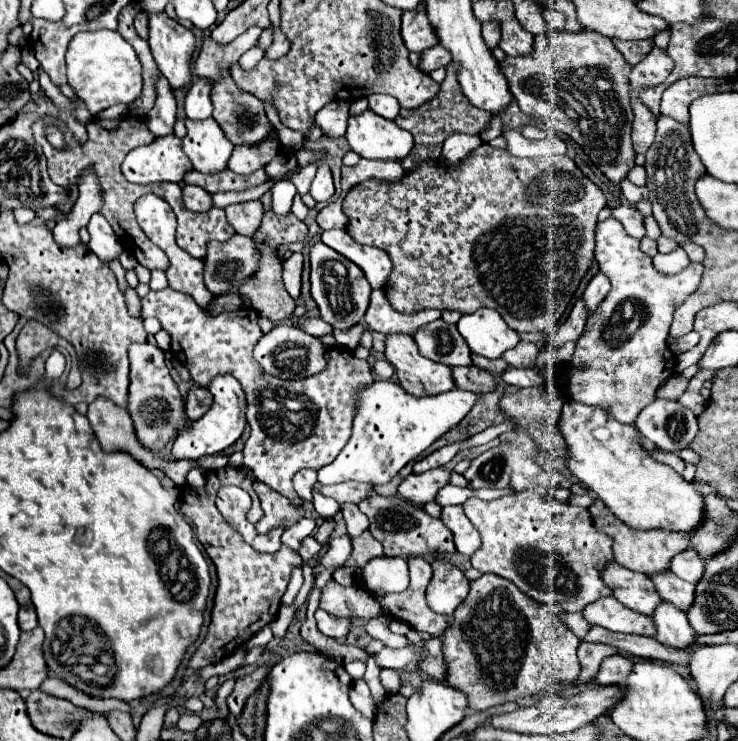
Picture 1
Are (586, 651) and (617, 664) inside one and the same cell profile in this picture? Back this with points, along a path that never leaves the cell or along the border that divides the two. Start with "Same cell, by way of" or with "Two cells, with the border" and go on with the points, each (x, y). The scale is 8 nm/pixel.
Two cells, with the border (595, 681), (597, 671), (599, 670), (599, 667), (601, 666), (603, 659), (611, 655), (621, 653)

